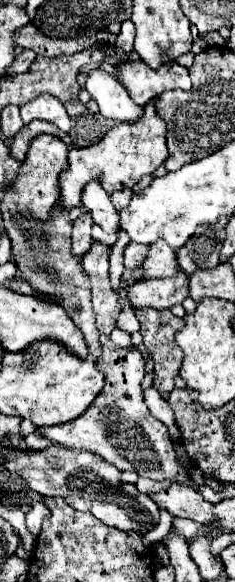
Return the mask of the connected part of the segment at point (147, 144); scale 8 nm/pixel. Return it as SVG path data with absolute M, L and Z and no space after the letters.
M157 99L149 101L145 105L141 119L137 119L133 123L115 125L95 145L69 151L69 169L61 173L61 207L63 209L79 207L81 191L83 191L85 183L89 183L89 179L95 179L99 173L103 173L101 185L105 187L105 191L113 193L113 191L119 191L125 187L131 189L141 177L151 175L159 165L165 163L165 159L167 159L167 145L165 145L167 123L157 113L155 105L157 105Z

